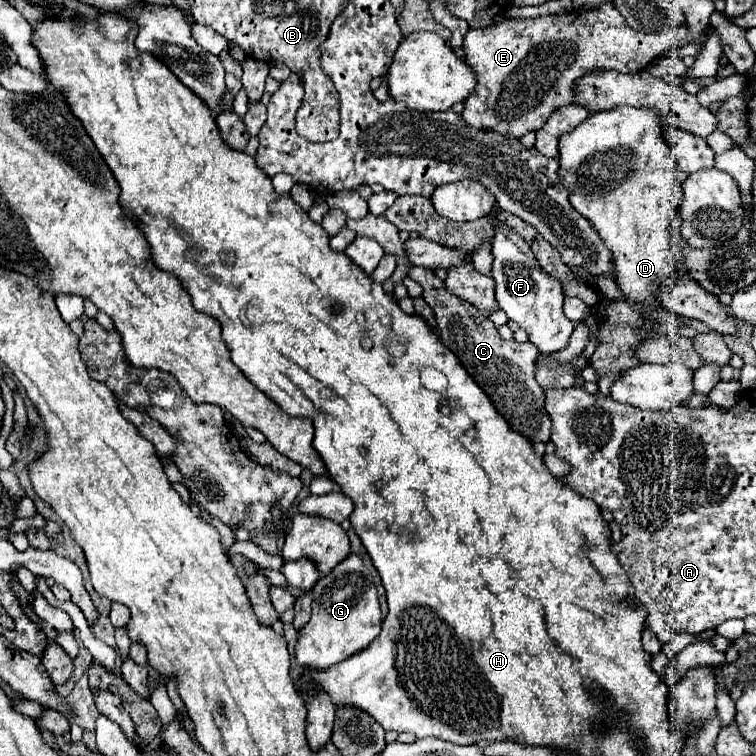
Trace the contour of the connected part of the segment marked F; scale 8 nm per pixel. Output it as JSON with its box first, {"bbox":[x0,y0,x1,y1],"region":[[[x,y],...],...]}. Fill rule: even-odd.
{"bbox":[492,227,576,355],"region":[[[500,227],[492,241],[494,269],[492,277],[496,281],[496,299],[506,311],[508,319],[516,321],[528,333],[530,341],[538,347],[542,355],[556,355],[568,345],[570,335],[576,329],[576,321],[570,321],[562,313],[562,285],[556,277],[548,275],[536,261],[530,245],[512,229]]]}

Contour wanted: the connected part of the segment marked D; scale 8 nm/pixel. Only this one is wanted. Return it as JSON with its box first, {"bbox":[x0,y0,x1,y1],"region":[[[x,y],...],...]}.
{"bbox":[558,107,682,321],"region":[[[624,107],[592,113],[572,133],[564,133],[560,137],[558,163],[558,177],[570,193],[568,199],[572,207],[592,223],[592,227],[612,253],[616,285],[622,291],[622,297],[634,305],[642,305],[642,319],[650,321],[648,317],[654,315],[656,309],[662,305],[658,299],[660,285],[672,281],[672,271],[676,269],[670,249],[670,221],[682,201],[680,183],[674,179],[674,157],[664,141],[664,129],[660,127],[656,111]]]}

